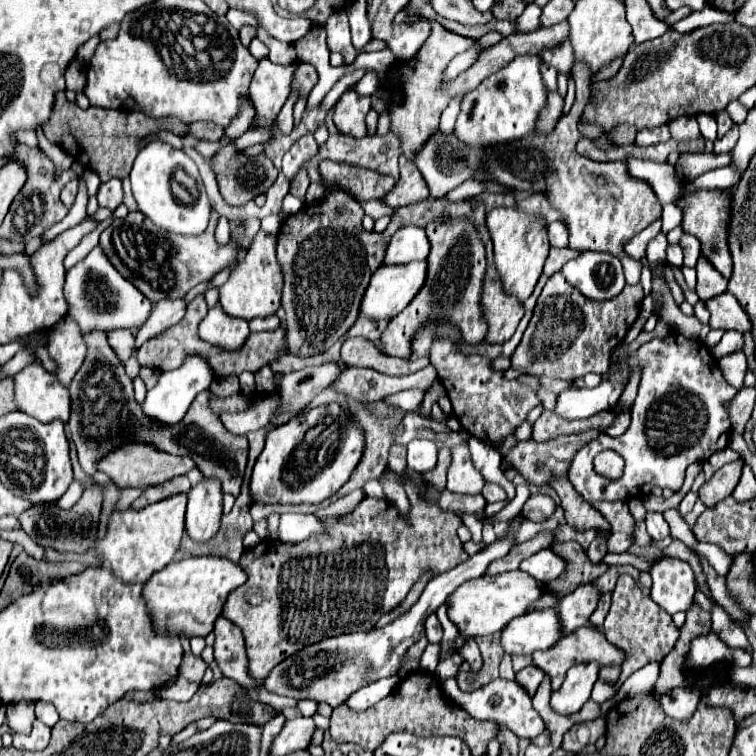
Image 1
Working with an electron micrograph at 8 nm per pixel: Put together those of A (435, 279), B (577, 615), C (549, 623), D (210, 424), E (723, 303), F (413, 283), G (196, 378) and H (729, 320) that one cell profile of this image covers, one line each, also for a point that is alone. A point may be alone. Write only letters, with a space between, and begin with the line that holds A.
A
B
C
D
E H
F
G

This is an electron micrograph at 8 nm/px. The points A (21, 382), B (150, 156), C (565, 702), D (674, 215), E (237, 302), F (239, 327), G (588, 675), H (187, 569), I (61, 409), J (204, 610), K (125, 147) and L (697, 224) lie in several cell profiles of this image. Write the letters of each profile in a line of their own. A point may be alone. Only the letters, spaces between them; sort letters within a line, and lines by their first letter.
A I
B
C G
D
E
F
H J
K
L

